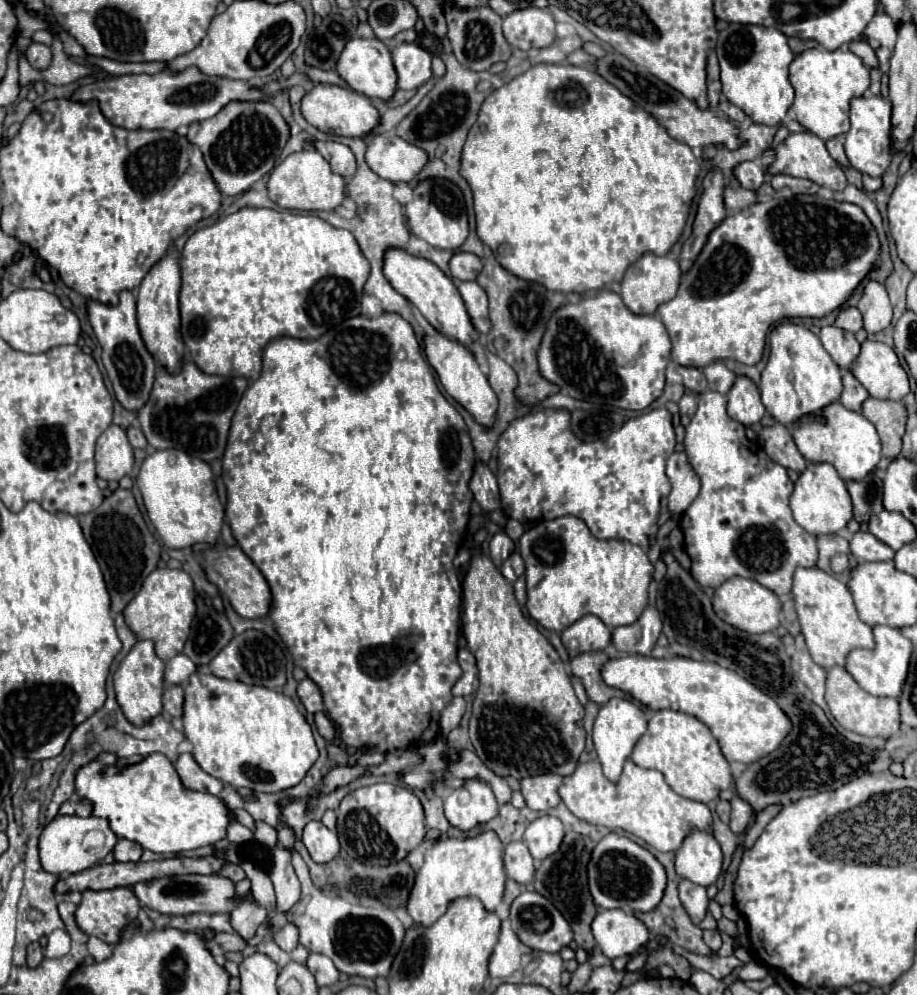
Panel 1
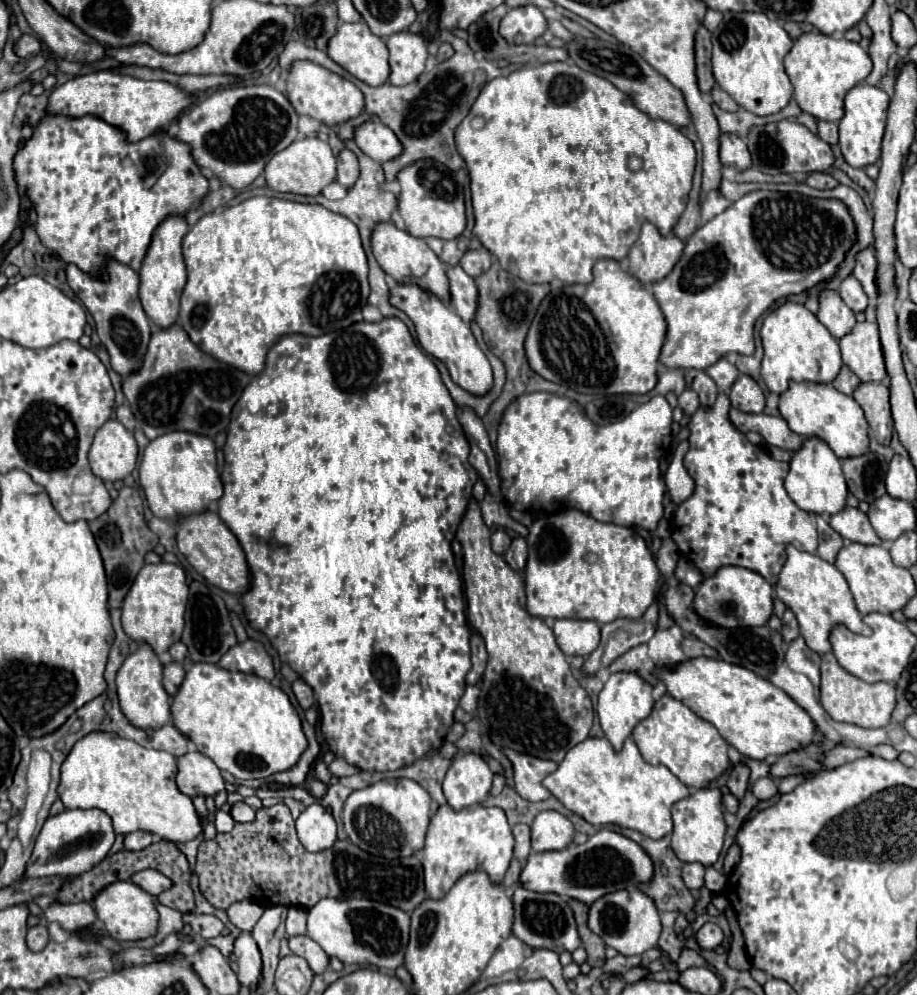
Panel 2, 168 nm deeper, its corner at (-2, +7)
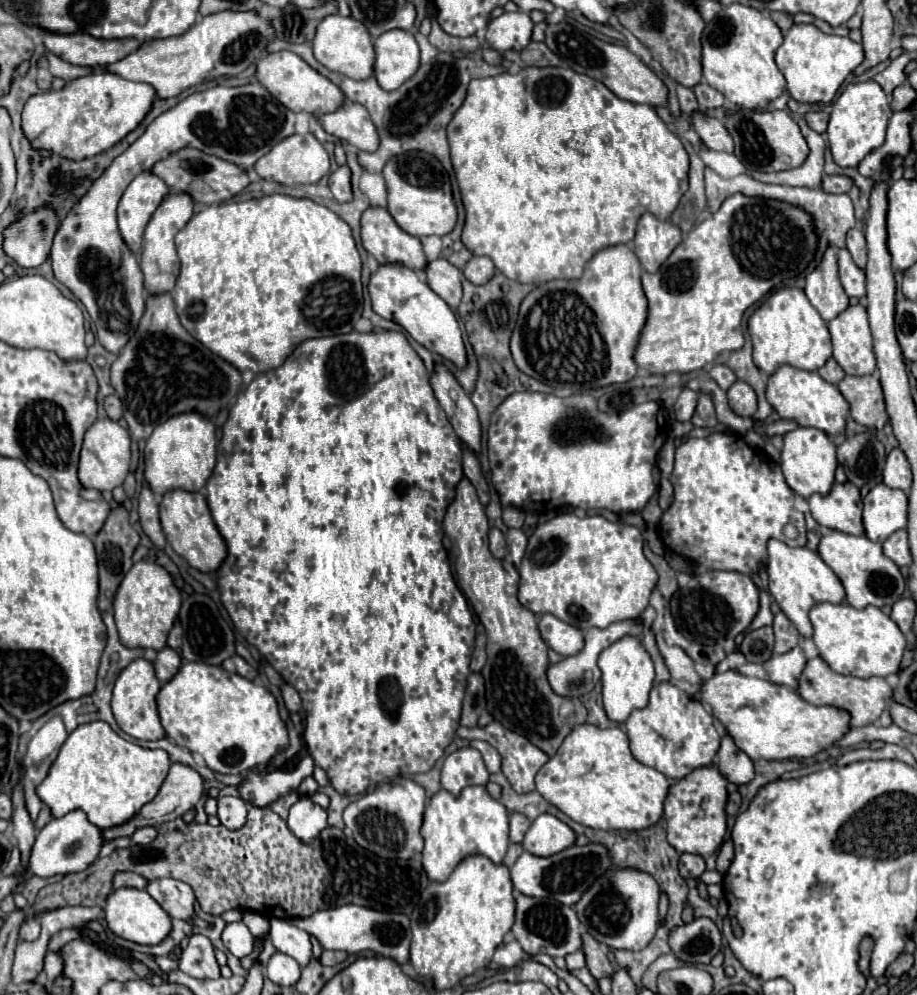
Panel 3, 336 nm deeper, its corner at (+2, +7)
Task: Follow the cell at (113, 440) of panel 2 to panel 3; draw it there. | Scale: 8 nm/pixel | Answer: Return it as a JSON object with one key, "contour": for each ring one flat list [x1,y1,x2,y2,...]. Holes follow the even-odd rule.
{"contour":[[97,419,85,433,81,459,79,459,79,481,83,487,89,487,89,489,113,491,115,487,123,485,129,473,129,459,131,459,129,431,123,429,117,421]]}

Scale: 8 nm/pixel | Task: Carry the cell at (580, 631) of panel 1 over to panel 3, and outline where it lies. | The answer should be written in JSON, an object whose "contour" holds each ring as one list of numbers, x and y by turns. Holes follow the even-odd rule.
{"contour":[[545,613,539,617,539,633,543,641,563,657,575,655,583,649,583,633,577,627,557,619,555,615]]}

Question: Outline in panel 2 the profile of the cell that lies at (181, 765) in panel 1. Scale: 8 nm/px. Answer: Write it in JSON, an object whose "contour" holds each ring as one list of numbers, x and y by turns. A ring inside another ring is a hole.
{"contour":[[199,751,185,753,177,759,179,773,177,773,177,787,189,795,217,795,219,791,225,791,225,781,219,771,219,767]]}

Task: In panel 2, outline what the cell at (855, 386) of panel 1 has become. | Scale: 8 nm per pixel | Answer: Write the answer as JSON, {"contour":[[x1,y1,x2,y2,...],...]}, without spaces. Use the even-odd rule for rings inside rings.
{"contour":[[845,365,841,367,841,373,837,375,837,379,833,381,833,387,845,395,851,395,859,385,861,385,859,377,855,373,851,373,851,369,847,369]]}

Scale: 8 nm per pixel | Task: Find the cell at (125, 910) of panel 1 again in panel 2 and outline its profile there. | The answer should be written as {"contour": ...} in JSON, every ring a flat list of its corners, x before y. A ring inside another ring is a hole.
{"contour":[[115,881,101,889,93,899,93,909,97,919,105,925,105,931,119,941,137,941,155,935,159,915,155,911,155,901,133,881]]}

